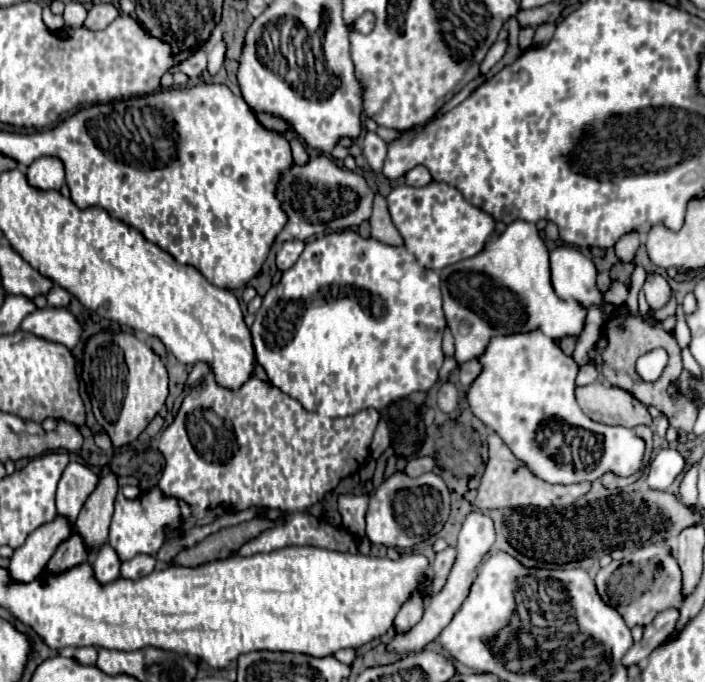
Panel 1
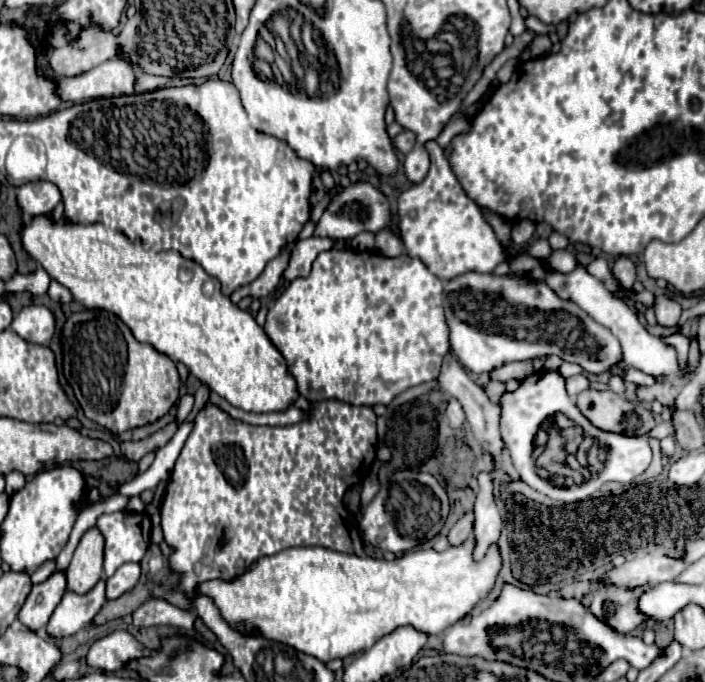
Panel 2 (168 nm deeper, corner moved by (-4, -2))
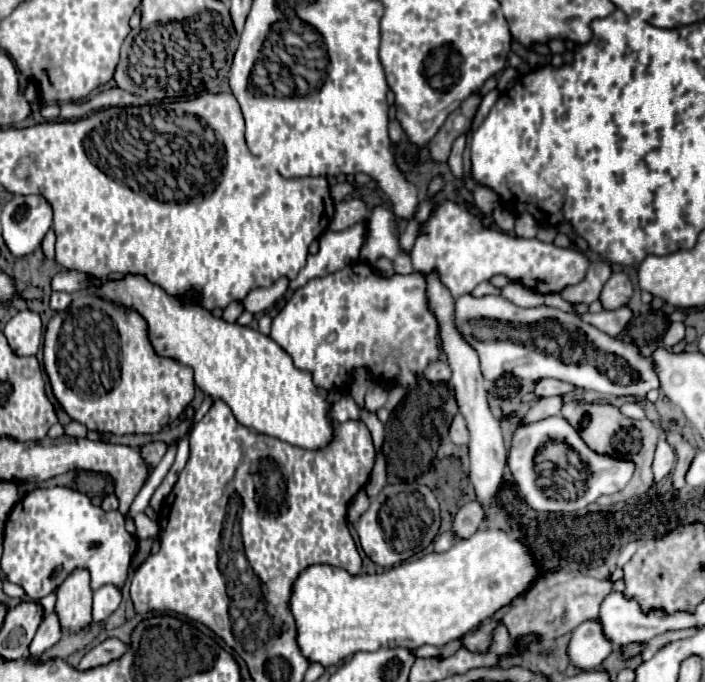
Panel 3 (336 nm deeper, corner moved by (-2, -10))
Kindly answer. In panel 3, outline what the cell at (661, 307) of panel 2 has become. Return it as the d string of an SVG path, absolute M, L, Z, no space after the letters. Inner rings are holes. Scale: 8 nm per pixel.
M672 322L672 324L668 326L662 342L664 342L666 348L672 348L672 346L674 346L676 342L680 342L682 338L684 338L684 324L682 324L682 322Z

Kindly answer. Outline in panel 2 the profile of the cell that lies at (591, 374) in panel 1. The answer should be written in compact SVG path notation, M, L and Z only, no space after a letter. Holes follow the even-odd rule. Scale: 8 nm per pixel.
M578 374L578 376L572 376L572 378L566 378L566 392L570 398L574 398L576 394L580 394L582 390L588 388L588 378L584 374Z

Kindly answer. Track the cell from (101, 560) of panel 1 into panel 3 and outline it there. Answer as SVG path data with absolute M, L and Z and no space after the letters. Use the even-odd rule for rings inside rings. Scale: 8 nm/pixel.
M48 614L44 622L40 624L32 644L30 644L30 656L42 656L46 650L50 650L60 638L62 638L62 626L58 626L58 614Z

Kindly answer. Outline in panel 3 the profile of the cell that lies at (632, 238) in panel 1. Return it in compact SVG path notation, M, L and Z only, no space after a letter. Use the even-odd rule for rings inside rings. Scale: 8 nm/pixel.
M618 272L618 274L612 274L610 280L604 284L600 300L606 310L614 310L628 304L630 296L632 296L632 282L624 272Z

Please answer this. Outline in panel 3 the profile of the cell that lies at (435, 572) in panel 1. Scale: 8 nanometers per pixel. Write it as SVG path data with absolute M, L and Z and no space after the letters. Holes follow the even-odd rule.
M468 502L464 504L456 518L454 518L454 526L452 526L452 534L456 540L464 540L464 538L470 538L482 524L482 518L484 518L484 510L480 508L478 502Z

